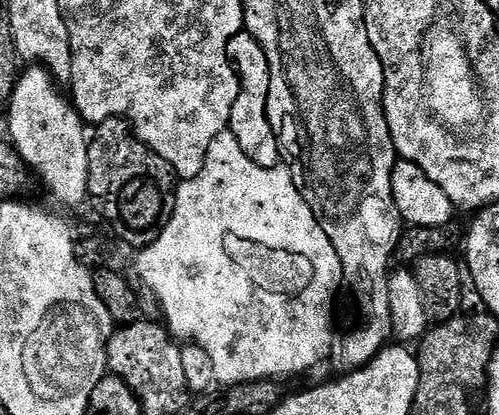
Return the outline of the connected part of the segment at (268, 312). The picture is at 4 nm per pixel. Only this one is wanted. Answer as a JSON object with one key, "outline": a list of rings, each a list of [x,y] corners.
{"outline":[[[226,130],[218,134],[215,142],[211,142],[207,150],[207,162],[203,162],[203,170],[199,170],[195,178],[181,180],[178,183],[177,201],[168,222],[161,229],[159,238],[154,244],[146,244],[136,253],[137,276],[160,304],[168,331],[177,338],[186,336],[186,341],[198,344],[211,356],[216,368],[218,385],[247,385],[253,381],[293,376],[296,372],[305,372],[308,368],[315,367],[328,354],[329,347],[333,344],[333,311],[335,311],[334,303],[329,300],[329,292],[337,296],[338,292],[333,289],[333,284],[341,288],[343,279],[339,255],[335,252],[317,252],[317,248],[325,248],[325,241],[328,238],[327,234],[321,236],[323,228],[317,228],[317,224],[313,224],[313,218],[314,216],[309,216],[309,208],[302,203],[289,169],[284,166],[264,168],[251,162],[251,158],[243,154],[235,134]]]}

